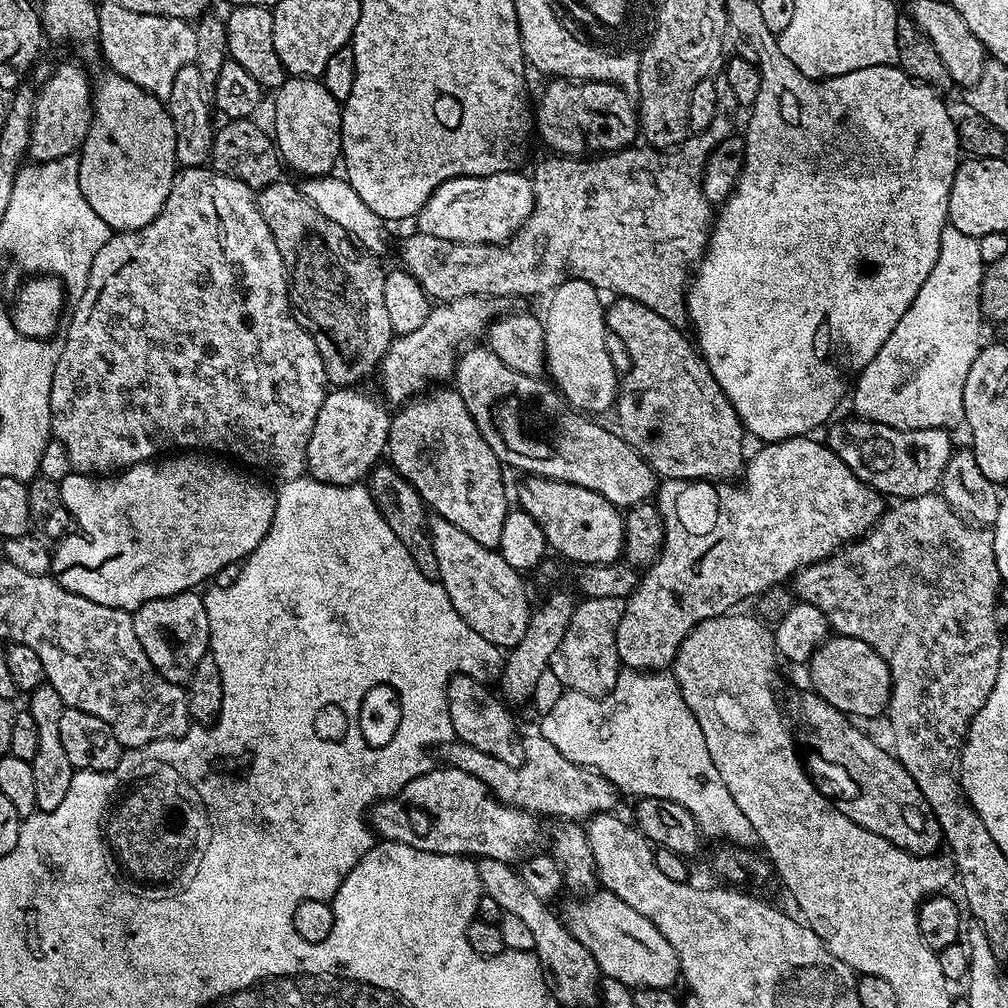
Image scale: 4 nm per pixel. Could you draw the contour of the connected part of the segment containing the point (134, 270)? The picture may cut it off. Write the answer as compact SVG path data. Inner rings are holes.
M204 166L184 170L173 179L164 209L152 221L154 228L150 232L137 228L109 235L102 250L98 250L98 254L92 259L88 286L79 293L80 301L72 312L72 321L64 336L64 349L59 349L52 369L52 436L66 450L69 465L74 466L80 474L127 470L136 464L151 462L161 454L173 450L211 450L225 457L240 456L241 465L265 468L270 475L277 476L277 481L280 482L301 479L306 472L306 446L310 442L318 410L326 395L324 383L329 383L330 378L324 373L324 363L314 338L294 315L288 299L288 276L284 273L282 254L270 226L256 208L253 189L247 188L233 176L224 176ZM212 214L228 216L228 220L222 222L222 226L228 224L228 232L226 228L216 228Z

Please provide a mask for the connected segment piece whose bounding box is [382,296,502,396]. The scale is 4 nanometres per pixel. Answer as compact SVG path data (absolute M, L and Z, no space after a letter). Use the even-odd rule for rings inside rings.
M471 296L445 300L429 307L426 322L410 334L396 336L386 350L382 361L385 390L392 396L400 396L403 392L415 393L415 388L427 380L451 381L456 370L456 350L479 345L485 339L490 321L501 315L500 304L496 298Z

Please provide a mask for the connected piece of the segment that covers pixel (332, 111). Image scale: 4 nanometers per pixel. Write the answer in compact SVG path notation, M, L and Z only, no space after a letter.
M291 77L277 89L275 96L273 133L283 163L312 178L329 173L342 146L340 102L315 77Z

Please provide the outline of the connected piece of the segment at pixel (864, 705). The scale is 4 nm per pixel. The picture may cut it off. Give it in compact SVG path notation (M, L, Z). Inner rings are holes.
M839 634L829 635L827 640L823 640L814 649L812 657L807 660L806 670L808 670L808 680L811 691L817 692L824 701L834 710L844 712L849 718L860 718L856 716L876 716L885 711L888 707L888 695L892 693L892 679L886 666L886 662L874 650L874 646L866 646L858 638L850 638Z

